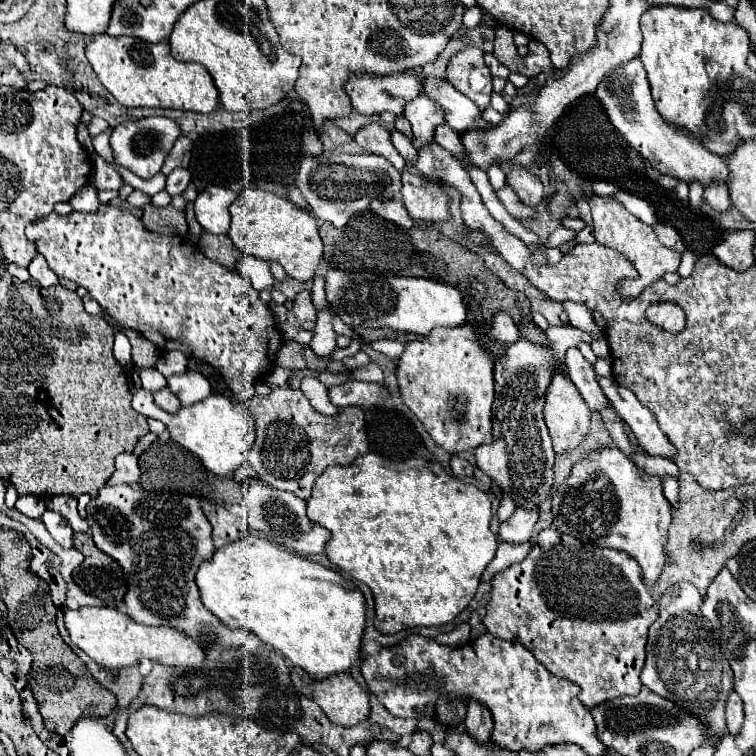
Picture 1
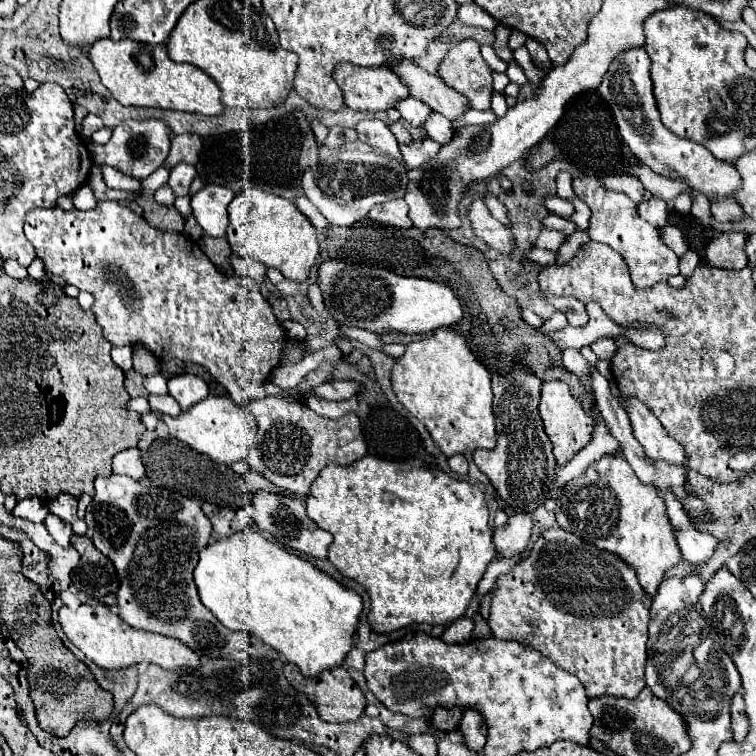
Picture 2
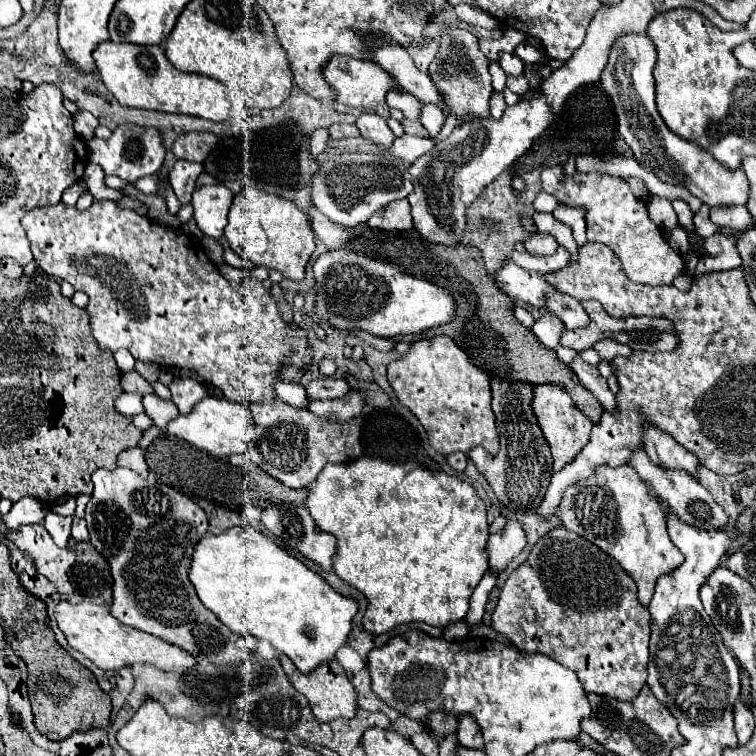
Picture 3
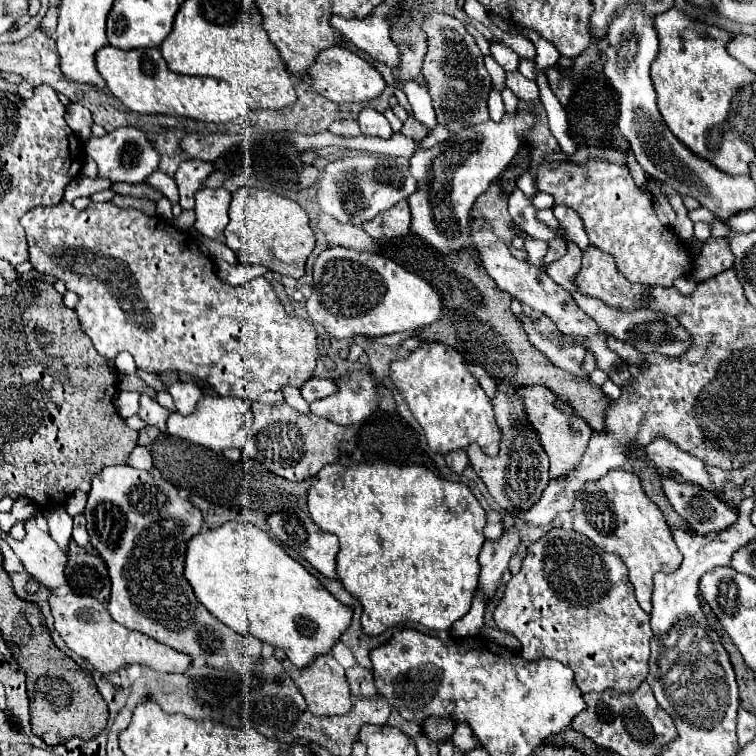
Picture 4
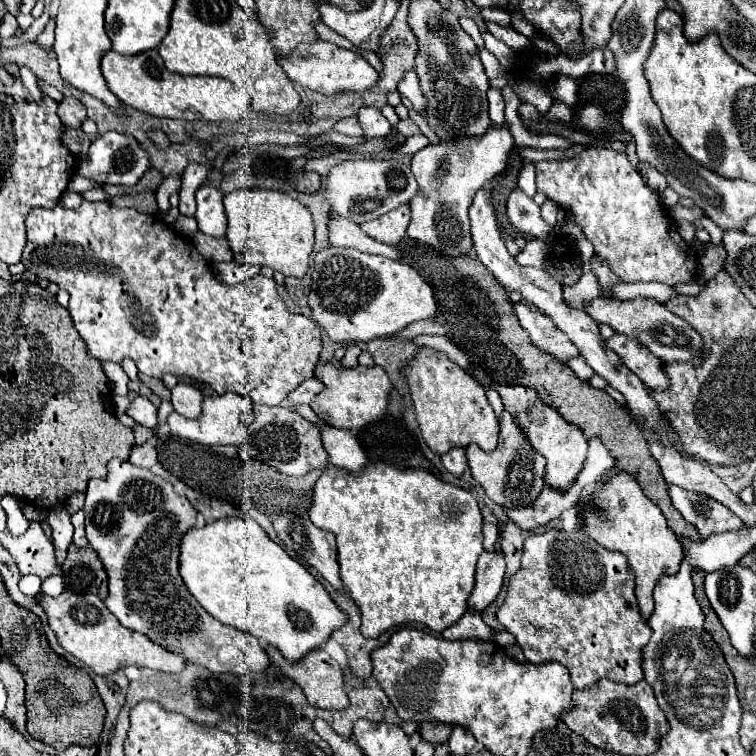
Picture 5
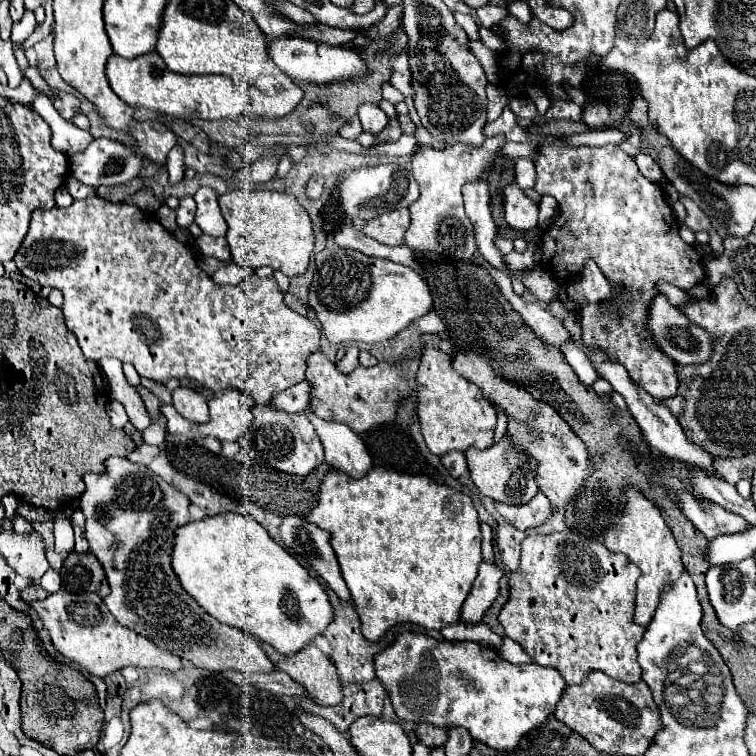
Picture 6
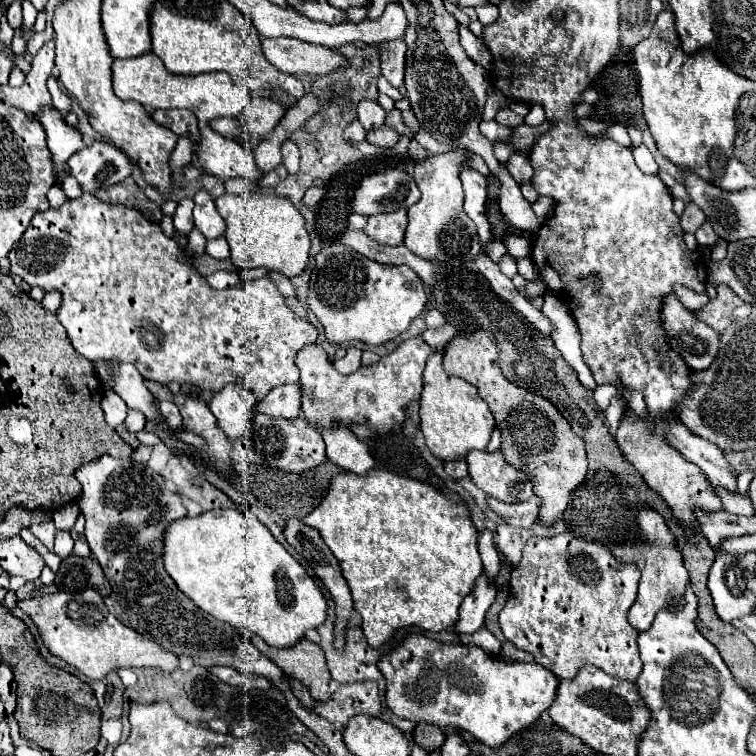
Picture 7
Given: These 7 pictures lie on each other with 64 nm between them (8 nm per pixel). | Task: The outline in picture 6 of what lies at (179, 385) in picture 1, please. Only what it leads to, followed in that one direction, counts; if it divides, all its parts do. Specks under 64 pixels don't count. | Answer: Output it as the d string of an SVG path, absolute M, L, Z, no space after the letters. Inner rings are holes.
M178 386L172 392L172 406L190 422L208 422L206 398L192 388Z

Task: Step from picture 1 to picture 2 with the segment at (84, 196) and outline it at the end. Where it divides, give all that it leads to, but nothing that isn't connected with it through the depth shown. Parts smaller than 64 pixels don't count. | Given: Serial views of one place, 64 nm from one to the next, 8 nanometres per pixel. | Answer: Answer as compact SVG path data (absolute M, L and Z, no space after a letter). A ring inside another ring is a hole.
M88 184L80 186L80 188L74 192L72 202L74 202L74 208L78 208L78 210L92 210L92 208L98 204L96 198L94 198L94 190L92 190Z

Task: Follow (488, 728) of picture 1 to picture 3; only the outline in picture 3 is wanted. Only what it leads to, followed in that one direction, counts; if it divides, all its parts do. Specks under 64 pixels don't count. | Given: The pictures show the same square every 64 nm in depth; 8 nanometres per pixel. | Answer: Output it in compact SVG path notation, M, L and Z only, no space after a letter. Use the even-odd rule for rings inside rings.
M470 716L460 718L460 726L458 726L456 736L458 736L458 742L466 748L476 748L476 750L484 748L480 726L476 726L476 720L470 718Z

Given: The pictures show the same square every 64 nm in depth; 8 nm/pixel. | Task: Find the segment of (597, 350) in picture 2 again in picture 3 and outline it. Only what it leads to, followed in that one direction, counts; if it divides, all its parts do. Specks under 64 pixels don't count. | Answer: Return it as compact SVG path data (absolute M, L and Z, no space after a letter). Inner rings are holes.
M604 339L596 343L594 350L598 352L598 356L606 362L614 360L614 356L628 356L630 348L627 345L620 344L612 339Z

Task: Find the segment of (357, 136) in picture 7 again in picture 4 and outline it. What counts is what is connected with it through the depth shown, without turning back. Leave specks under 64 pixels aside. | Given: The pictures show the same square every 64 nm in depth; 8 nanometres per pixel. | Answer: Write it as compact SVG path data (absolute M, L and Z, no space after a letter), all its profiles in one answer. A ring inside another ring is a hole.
M340 120L340 122L334 122L334 124L330 124L328 130L332 134L336 134L336 136L358 136L360 134L360 128L358 128L356 120Z

